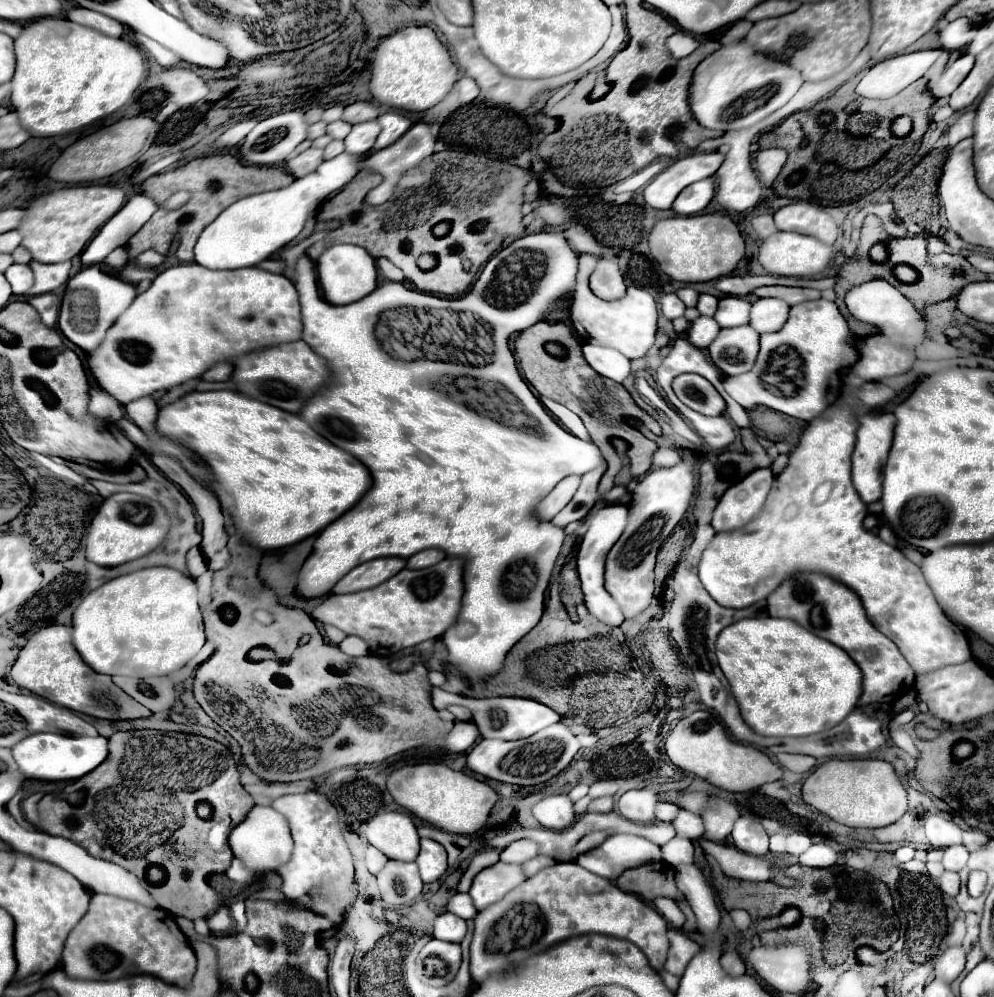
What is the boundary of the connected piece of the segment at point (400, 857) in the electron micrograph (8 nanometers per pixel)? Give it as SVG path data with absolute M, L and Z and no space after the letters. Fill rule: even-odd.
M391 811L377 813L365 829L367 841L377 847L385 857L395 861L415 861L419 853L419 835L409 815L393 811L393 827L391 827Z

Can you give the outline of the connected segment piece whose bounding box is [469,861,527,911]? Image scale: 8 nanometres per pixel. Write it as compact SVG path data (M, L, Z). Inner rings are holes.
M499 861L495 865L483 869L481 873L477 873L477 877L473 879L473 885L469 889L469 895L471 895L477 911L483 911L485 907L503 899L505 893L509 893L511 889L521 885L525 879L527 877L525 877L521 865Z

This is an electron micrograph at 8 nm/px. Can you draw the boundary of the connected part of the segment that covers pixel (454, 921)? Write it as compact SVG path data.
M443 913L435 919L435 931L433 937L441 941L461 943L467 931L467 923L461 917L455 917L453 913Z

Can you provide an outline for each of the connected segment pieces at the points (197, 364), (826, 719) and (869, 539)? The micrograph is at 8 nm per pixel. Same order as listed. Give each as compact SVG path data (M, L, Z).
M181 263L159 273L151 287L137 295L129 309L107 331L101 347L89 355L89 369L107 393L111 393L121 405L127 405L129 401L153 395L155 391L167 391L175 385L197 379L215 363L235 363L239 355L251 353L251 349L299 341L301 335L303 323L299 295L285 275L275 275L259 267L211 271L197 263Z
M753 617L741 619L723 629L715 641L719 667L723 669L731 693L739 703L743 721L765 737L807 737L839 725L855 707L863 693L863 673L851 657L827 639L821 639L791 619Z
M865 383L853 393L843 393L833 405L829 405L819 417L815 417L803 431L799 445L789 453L785 469L779 475L775 475L775 485L771 487L763 513L743 527L757 531L745 533L737 529L717 533L701 557L699 577L707 593L719 605L731 609L745 609L765 599L787 575L795 571L817 571L829 575L853 589L861 597L871 623L899 647L907 663L913 667L915 675L923 675L947 665L969 661L969 643L965 635L955 633L953 623L937 605L921 569L915 563L911 563L899 549L887 545L875 533L863 529L867 505L859 499L851 483L851 453L855 447L857 413L879 409L887 405L895 395L897 391L885 383Z

